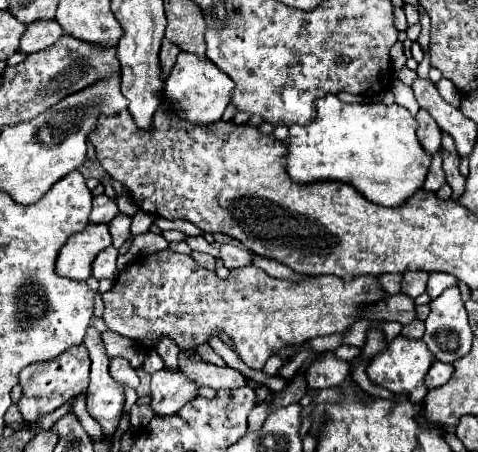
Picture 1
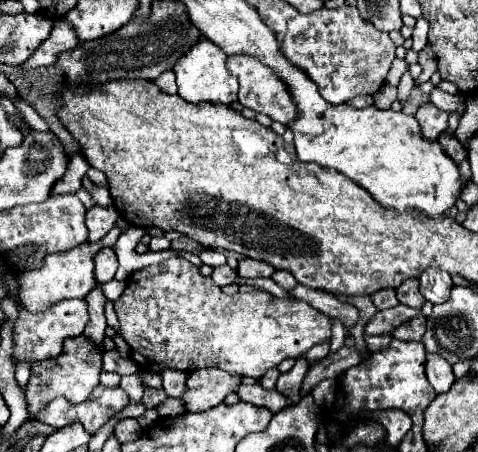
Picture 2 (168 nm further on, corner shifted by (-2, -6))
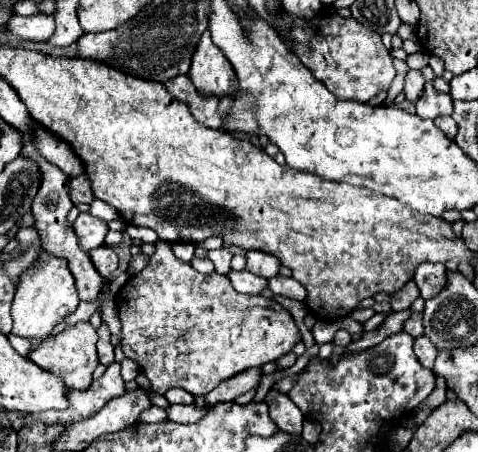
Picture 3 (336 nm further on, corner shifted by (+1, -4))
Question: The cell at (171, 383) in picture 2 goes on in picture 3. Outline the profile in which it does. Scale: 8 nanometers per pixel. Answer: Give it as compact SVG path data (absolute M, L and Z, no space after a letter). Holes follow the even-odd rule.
M171 388L165 398L171 402L171 404L193 404L195 402L195 396L191 396L189 392L181 390L181 388Z

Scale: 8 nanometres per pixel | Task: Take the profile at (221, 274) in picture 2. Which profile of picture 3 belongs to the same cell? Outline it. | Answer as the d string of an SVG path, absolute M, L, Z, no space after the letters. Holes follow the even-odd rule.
M231 270L229 274L229 280L233 284L233 288L237 292L245 292L245 294L261 294L265 288L267 288L267 280L261 278L261 276L255 276L251 272L235 272Z

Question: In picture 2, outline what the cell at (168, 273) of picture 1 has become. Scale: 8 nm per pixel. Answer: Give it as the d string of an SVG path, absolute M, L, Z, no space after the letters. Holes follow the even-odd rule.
M172 256L162 264L146 266L126 280L126 290L114 302L118 316L118 334L132 348L132 358L144 372L162 372L164 368L178 368L182 372L198 368L222 368L230 374L244 374L260 378L266 370L276 368L286 358L298 358L312 346L332 338L332 318L312 308L304 300L274 298L270 292L256 288L254 292L224 294L210 278L204 278L194 264Z

